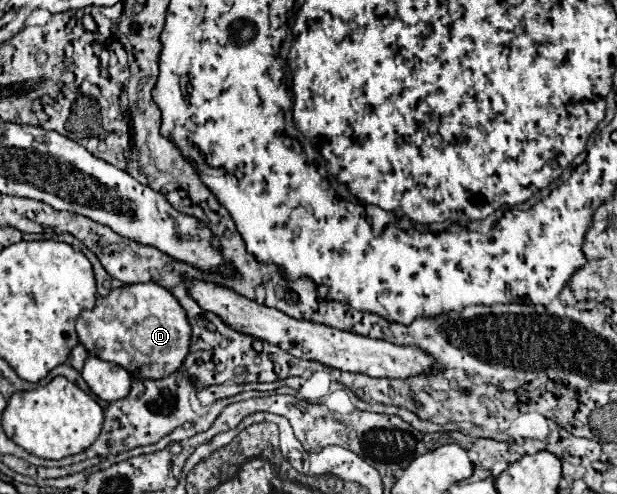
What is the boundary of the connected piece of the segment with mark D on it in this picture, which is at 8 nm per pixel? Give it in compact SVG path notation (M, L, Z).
M148 281L112 289L100 305L80 313L76 333L90 355L124 367L134 379L162 379L180 369L188 355L192 331L172 293Z

